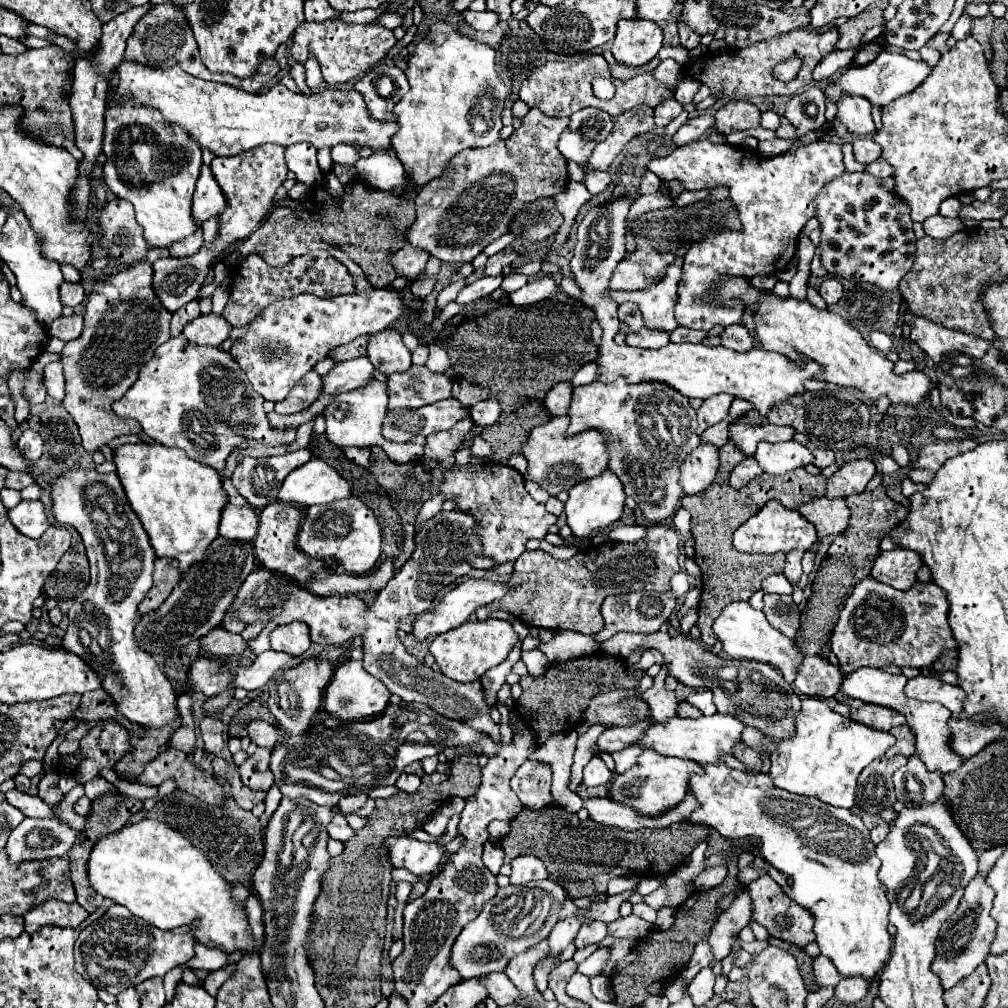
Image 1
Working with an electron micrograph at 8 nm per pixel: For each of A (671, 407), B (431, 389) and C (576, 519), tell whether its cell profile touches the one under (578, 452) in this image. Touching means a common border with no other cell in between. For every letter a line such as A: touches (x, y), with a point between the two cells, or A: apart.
A: touches (589, 429)
B: apart
C: touches (589, 479)

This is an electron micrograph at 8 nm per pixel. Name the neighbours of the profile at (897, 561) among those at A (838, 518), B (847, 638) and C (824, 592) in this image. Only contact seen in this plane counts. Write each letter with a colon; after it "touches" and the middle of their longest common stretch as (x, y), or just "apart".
A: apart
B: touches (892, 585)
C: touches (874, 562)

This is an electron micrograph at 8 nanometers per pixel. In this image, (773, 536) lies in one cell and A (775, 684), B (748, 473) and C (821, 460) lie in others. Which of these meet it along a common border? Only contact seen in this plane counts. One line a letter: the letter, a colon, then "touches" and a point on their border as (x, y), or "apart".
A: apart
B: apart
C: apart

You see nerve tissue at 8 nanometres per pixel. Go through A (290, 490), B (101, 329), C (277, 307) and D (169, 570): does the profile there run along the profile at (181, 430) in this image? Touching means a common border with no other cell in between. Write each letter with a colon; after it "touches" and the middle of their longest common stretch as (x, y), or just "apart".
A: apart
B: touches (132, 385)
C: touches (246, 376)
D: apart

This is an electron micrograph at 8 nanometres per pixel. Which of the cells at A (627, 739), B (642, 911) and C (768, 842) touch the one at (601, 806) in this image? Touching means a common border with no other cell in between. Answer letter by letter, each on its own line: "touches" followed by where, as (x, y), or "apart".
A: apart
B: apart
C: touches (694, 808)

